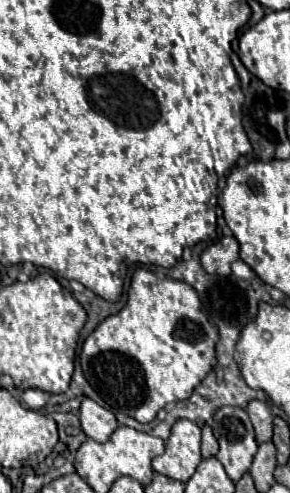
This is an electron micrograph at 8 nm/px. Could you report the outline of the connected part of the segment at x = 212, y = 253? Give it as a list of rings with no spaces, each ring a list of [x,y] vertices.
[[[223,237],[217,243],[209,245],[201,253],[201,265],[207,273],[213,275],[231,275],[231,265],[239,259],[239,243],[235,237]]]

